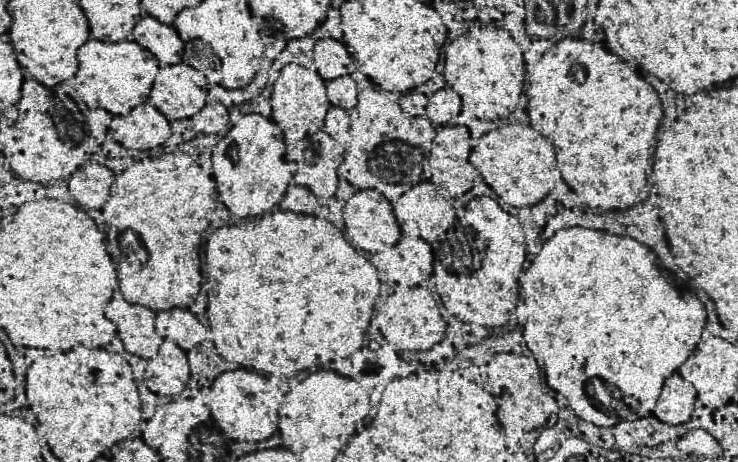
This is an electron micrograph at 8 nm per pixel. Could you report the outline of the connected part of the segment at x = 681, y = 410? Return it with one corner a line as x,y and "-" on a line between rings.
674,373
666,379
666,383
658,395
658,401
652,407
652,413
662,423
682,425
682,423
690,421
694,405
696,405
694,391
678,373

